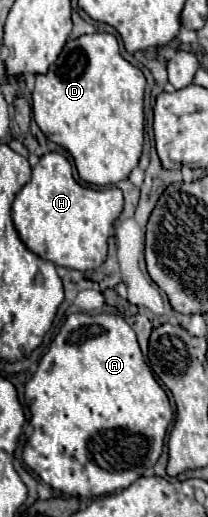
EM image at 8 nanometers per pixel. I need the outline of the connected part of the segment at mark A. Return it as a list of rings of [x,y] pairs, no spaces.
[[[71,314],[25,386],[33,434],[23,446],[23,462],[53,490],[95,498],[131,486],[161,456],[173,410],[165,390],[153,378],[133,328],[117,314]]]

